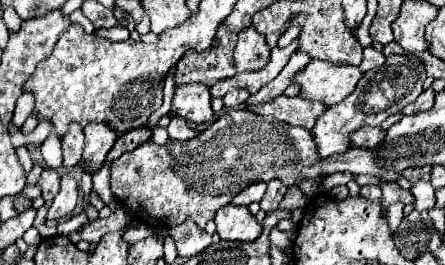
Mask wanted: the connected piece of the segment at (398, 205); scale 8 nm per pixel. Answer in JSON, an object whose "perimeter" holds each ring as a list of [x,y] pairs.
{"perimeter":[[[394,202],[394,204],[388,208],[388,212],[386,212],[388,224],[390,224],[390,230],[392,230],[392,232],[398,228],[398,224],[400,224],[400,220],[402,220],[402,208],[404,208],[404,202]]]}

